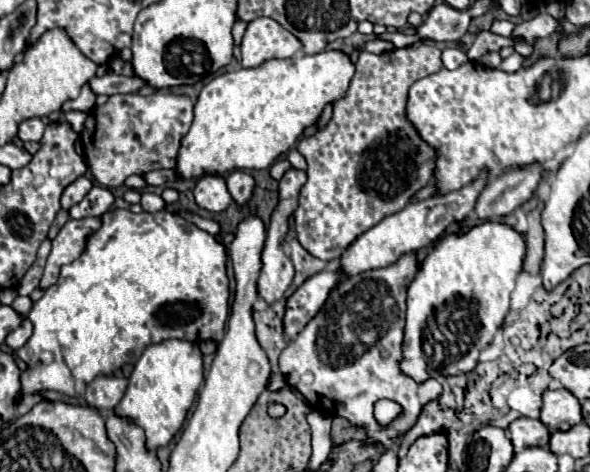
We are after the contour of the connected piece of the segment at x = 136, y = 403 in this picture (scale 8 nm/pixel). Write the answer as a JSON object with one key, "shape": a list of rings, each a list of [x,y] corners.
{"shape":[[[163,340],[151,344],[135,364],[129,386],[115,412],[135,420],[147,434],[147,448],[157,450],[165,446],[183,426],[185,416],[203,382],[203,352],[197,344],[187,340]]]}

